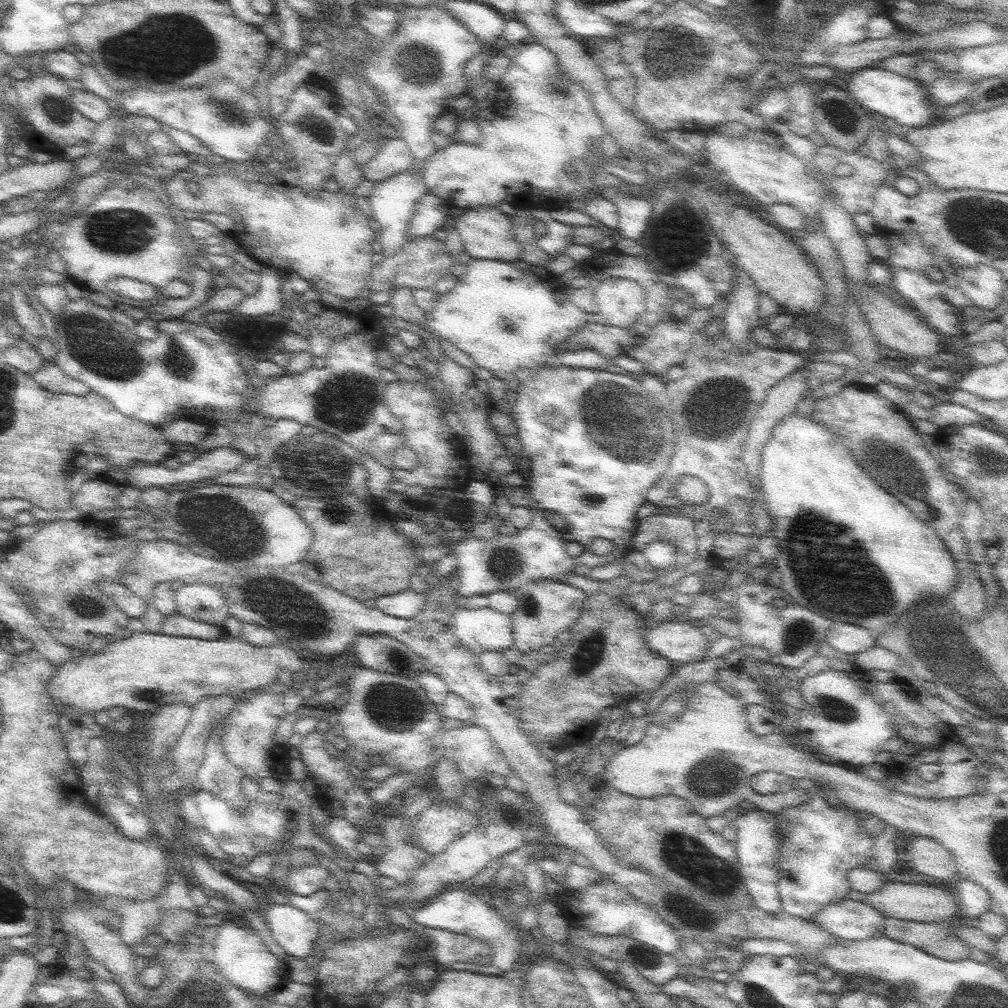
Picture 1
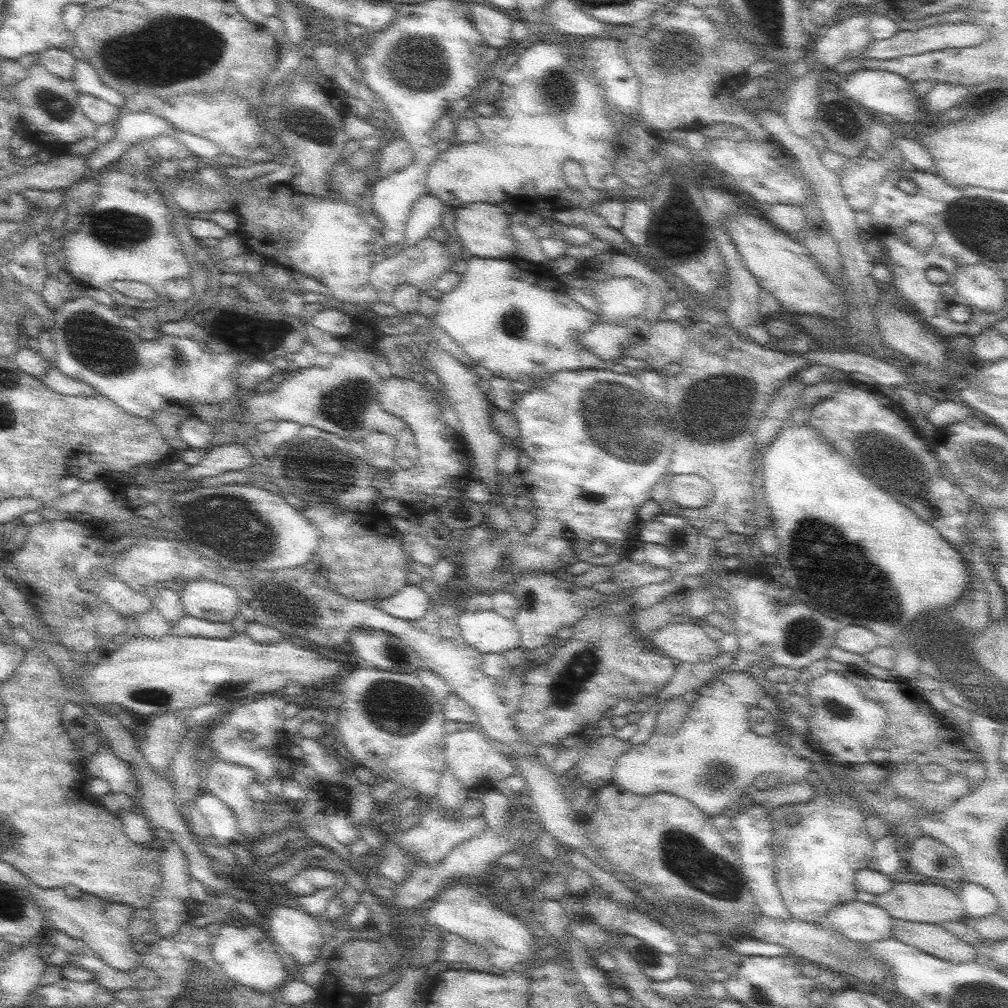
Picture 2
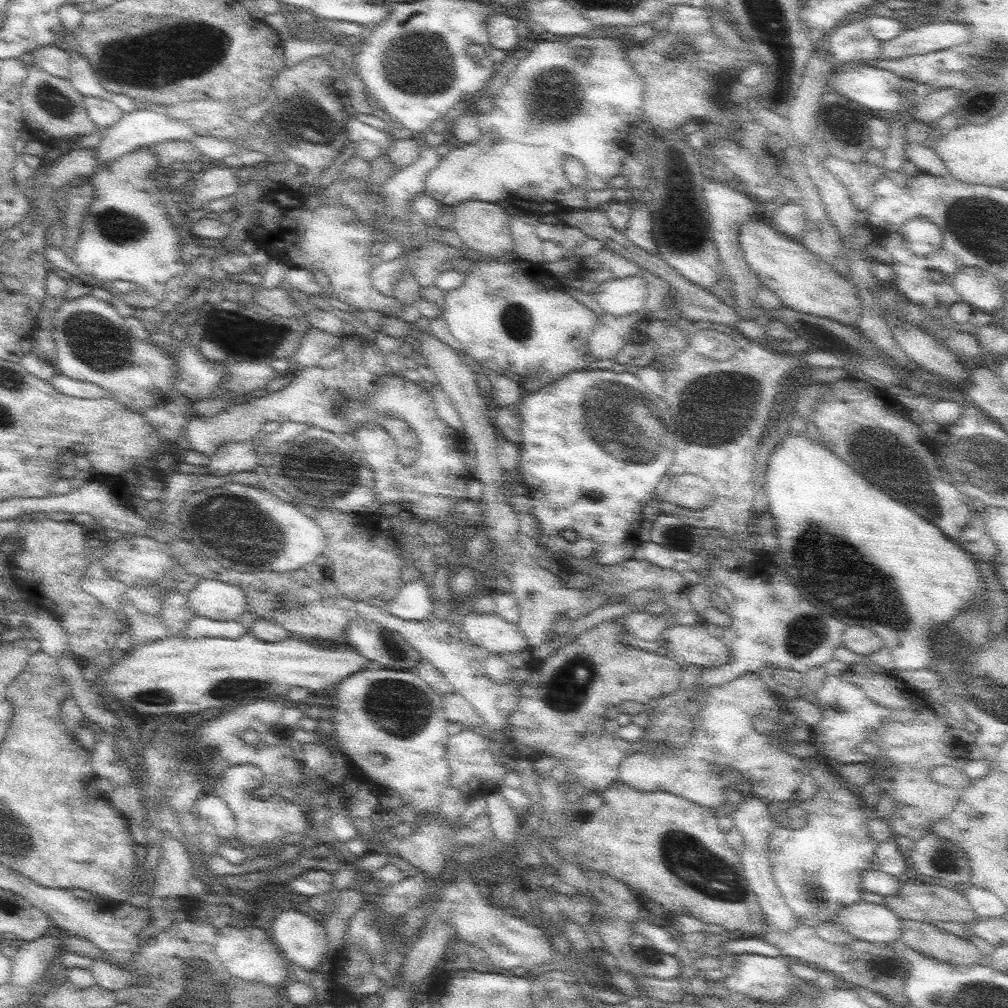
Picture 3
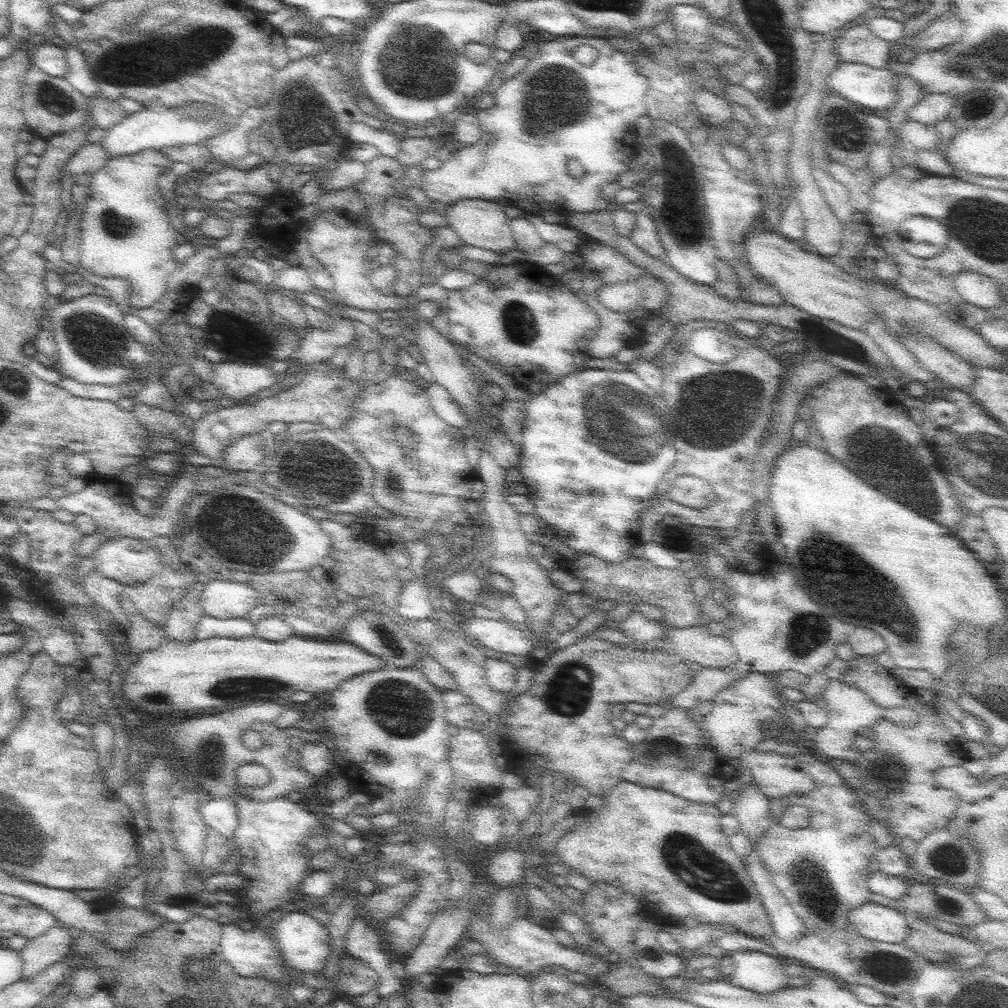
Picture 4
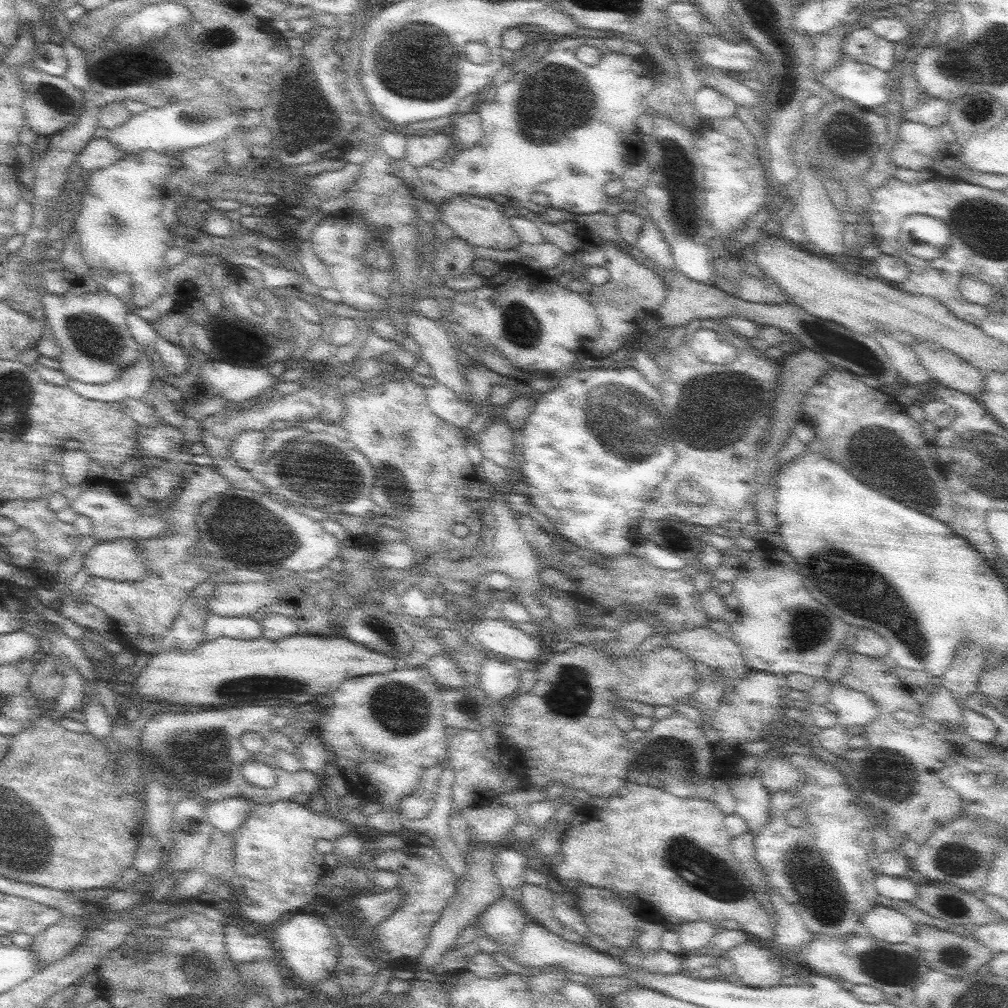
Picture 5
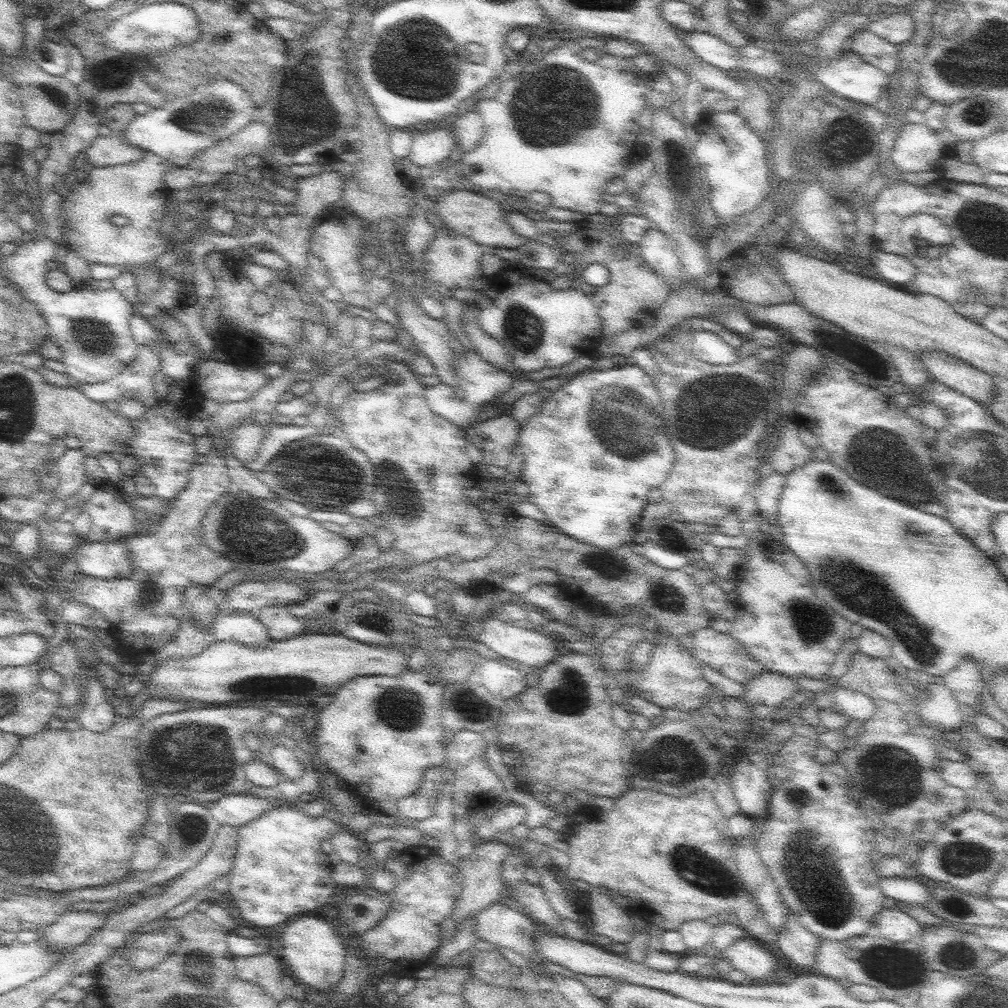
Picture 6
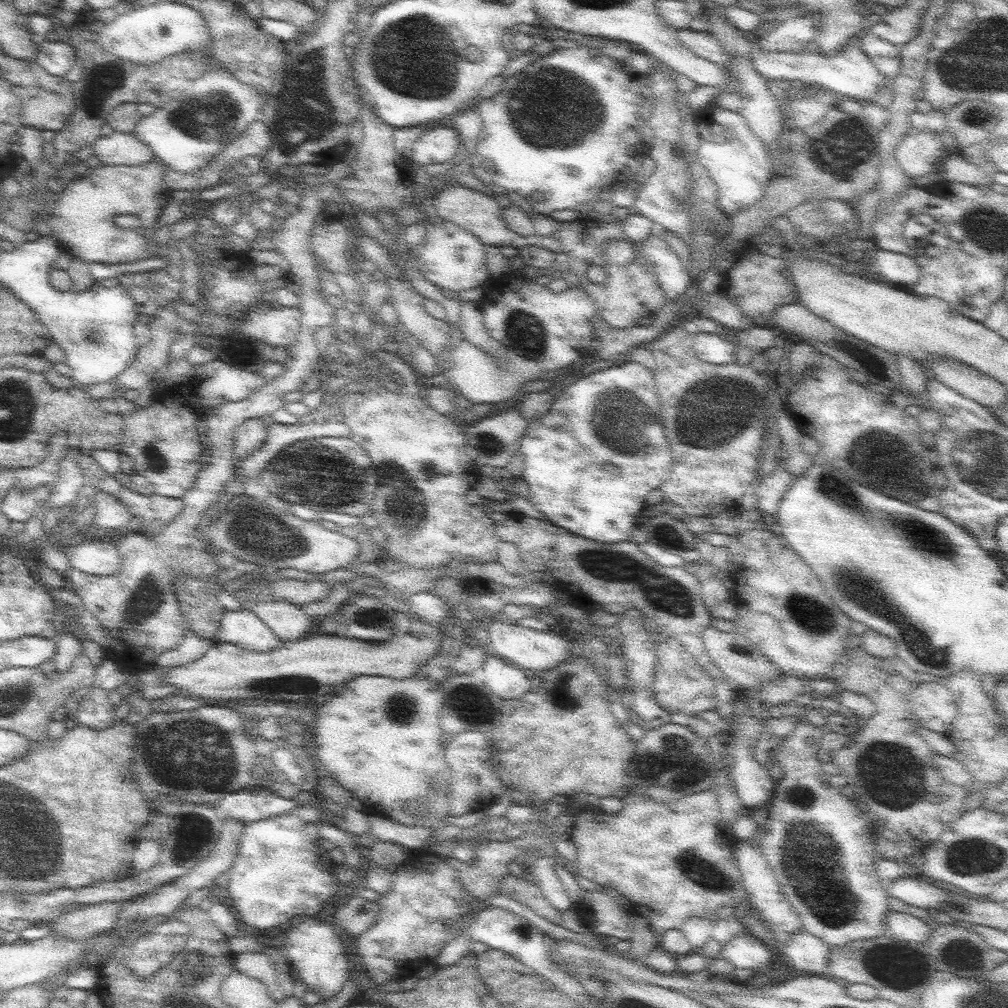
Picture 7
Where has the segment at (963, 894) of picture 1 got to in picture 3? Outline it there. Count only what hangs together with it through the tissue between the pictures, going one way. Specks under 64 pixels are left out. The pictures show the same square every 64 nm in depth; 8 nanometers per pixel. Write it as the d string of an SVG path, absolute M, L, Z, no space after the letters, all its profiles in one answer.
M969 886L969 888L961 888L961 892L967 898L969 906L973 908L977 922L987 920L987 918L997 918L997 916L1007 918L1007 906L991 890L979 888L979 886Z

